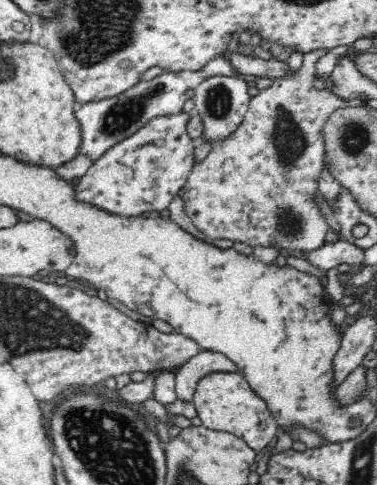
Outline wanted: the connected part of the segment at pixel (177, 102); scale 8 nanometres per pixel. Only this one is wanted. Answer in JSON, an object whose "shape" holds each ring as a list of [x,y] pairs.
{"shape":[[[239,32],[233,33],[227,51],[213,59],[213,61],[209,61],[199,71],[162,72],[152,80],[145,82],[142,79],[136,86],[124,91],[121,95],[85,102],[80,109],[75,111],[75,116],[79,120],[79,124],[81,124],[82,142],[80,151],[88,153],[88,156],[95,161],[109,147],[113,147],[121,139],[125,139],[125,137],[129,137],[129,135],[139,131],[152,118],[180,113],[179,111],[183,109],[183,103],[187,99],[185,93],[189,89],[196,89],[204,79],[215,75],[233,75],[236,69],[229,57],[233,53],[237,53],[239,35]]]}

